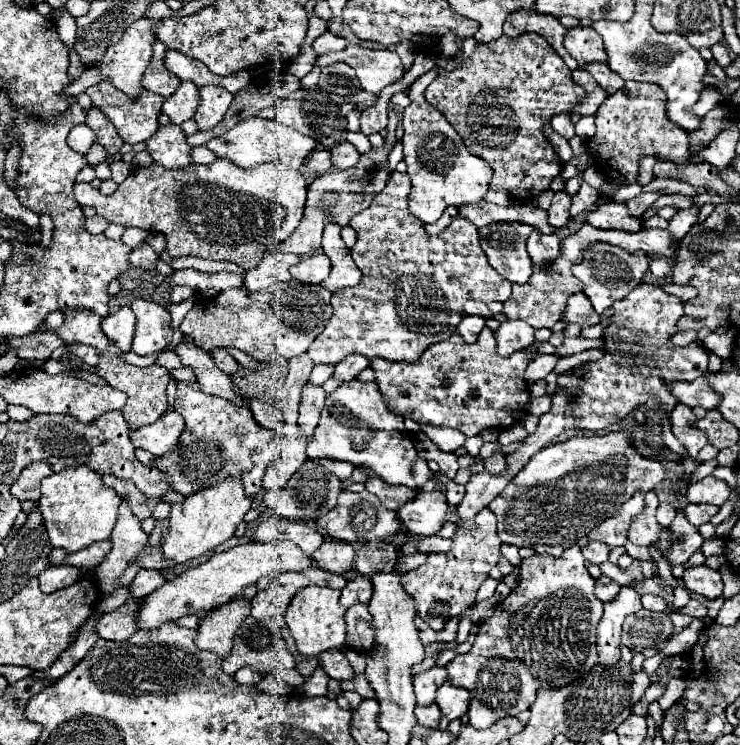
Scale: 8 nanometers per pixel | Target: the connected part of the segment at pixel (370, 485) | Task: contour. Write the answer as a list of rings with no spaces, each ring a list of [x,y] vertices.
[[[360,467],[360,469],[368,477],[366,483],[364,483],[366,489],[370,493],[374,493],[382,501],[382,505],[386,509],[394,509],[396,511],[404,501],[410,501],[410,497],[416,497],[416,491],[412,491],[410,487],[406,487],[406,485],[388,485],[380,477],[376,477],[376,473],[372,473],[372,471],[364,469],[364,467]]]

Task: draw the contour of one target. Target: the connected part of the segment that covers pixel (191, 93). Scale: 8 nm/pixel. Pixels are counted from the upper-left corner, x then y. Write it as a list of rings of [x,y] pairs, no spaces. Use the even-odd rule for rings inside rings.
[[[184,81],[172,97],[164,99],[162,113],[166,113],[172,123],[180,125],[194,117],[196,107],[198,107],[198,87]]]

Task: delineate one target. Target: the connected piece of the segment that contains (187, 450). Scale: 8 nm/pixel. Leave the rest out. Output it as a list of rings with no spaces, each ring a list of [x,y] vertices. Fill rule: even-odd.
[[[180,381],[176,385],[174,409],[184,417],[186,427],[174,451],[154,459],[154,467],[168,477],[170,489],[188,497],[196,491],[218,485],[220,479],[226,477],[240,477],[244,485],[244,473],[250,473],[250,485],[244,485],[244,489],[248,497],[254,497],[262,487],[266,469],[280,457],[280,445],[274,433],[256,425],[248,407],[216,395],[206,395],[200,391],[196,381]]]

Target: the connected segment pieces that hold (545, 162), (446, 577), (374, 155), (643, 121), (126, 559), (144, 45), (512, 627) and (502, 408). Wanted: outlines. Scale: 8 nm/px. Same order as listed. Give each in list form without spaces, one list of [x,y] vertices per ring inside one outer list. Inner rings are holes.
[[[524,33],[520,37],[502,35],[498,41],[478,45],[474,57],[458,57],[456,61],[462,67],[450,73],[440,73],[434,83],[428,85],[424,93],[426,99],[458,131],[468,151],[482,157],[492,167],[492,191],[506,191],[518,199],[540,195],[550,187],[552,179],[556,179],[562,169],[552,145],[548,145],[542,135],[542,125],[550,123],[556,113],[570,113],[570,109],[584,99],[584,89],[572,81],[572,71],[554,53],[548,41],[544,41],[544,37],[536,37],[536,33]]]
[[[482,509],[474,519],[458,521],[458,529],[452,537],[452,549],[448,553],[432,553],[424,565],[402,575],[402,585],[408,593],[412,593],[418,615],[434,631],[440,631],[450,617],[476,603],[478,587],[488,579],[490,569],[500,561],[500,545],[496,515],[490,509]]]
[[[382,145],[378,149],[370,149],[368,153],[362,153],[358,163],[352,169],[346,171],[328,171],[320,177],[316,177],[316,181],[312,181],[312,185],[308,185],[308,199],[306,199],[306,207],[304,207],[304,217],[296,229],[296,233],[278,245],[278,249],[284,251],[292,251],[296,255],[312,255],[320,249],[320,239],[322,239],[322,231],[328,223],[338,223],[340,227],[346,227],[348,221],[364,211],[372,197],[378,195],[384,187],[386,181],[390,177],[388,171],[388,155],[390,151]],[[332,197],[344,197],[344,199],[332,199]]]
[[[626,81],[626,85],[606,97],[606,101],[600,105],[598,113],[596,113],[596,135],[594,139],[588,141],[588,153],[594,157],[594,163],[606,173],[606,177],[614,179],[620,185],[630,185],[636,181],[638,177],[638,161],[644,155],[656,155],[662,159],[672,159],[678,165],[686,165],[688,163],[688,133],[684,129],[680,129],[678,125],[672,125],[672,121],[668,121],[666,117],[666,97],[664,91],[658,85],[652,83],[636,83],[636,81]]]
[[[122,499],[118,521],[109,539],[112,551],[95,569],[98,586],[104,593],[112,593],[118,588],[120,573],[130,565],[130,559],[138,555],[138,551],[146,545],[148,535],[142,531],[140,521],[134,517],[128,501]]]
[[[138,19],[132,25],[128,25],[128,29],[124,31],[122,39],[118,43],[114,43],[112,47],[106,49],[102,63],[88,67],[84,73],[96,73],[98,81],[108,79],[114,87],[118,87],[122,93],[126,93],[128,97],[140,97],[142,93],[142,75],[148,67],[148,61],[152,57],[152,41],[156,39],[156,35],[152,33],[152,25],[156,25],[158,21],[150,21],[150,19]]]
[[[578,545],[566,549],[560,557],[548,553],[532,555],[520,563],[520,585],[514,589],[494,611],[494,615],[480,623],[480,631],[472,649],[466,655],[458,655],[446,665],[452,685],[460,685],[470,691],[470,725],[486,729],[500,717],[518,715],[526,711],[540,687],[564,687],[588,673],[596,661],[596,625],[602,617],[602,601],[594,595],[596,581],[590,577],[584,557]]]
[[[484,327],[472,345],[464,343],[458,331],[454,331],[450,339],[430,345],[414,363],[376,357],[370,361],[370,367],[374,369],[378,391],[391,412],[410,417],[416,423],[452,427],[464,435],[478,435],[484,429],[506,429],[524,419],[526,411],[522,409],[530,401],[524,371],[528,355],[536,347],[538,343],[512,357],[500,357],[492,331]]]

